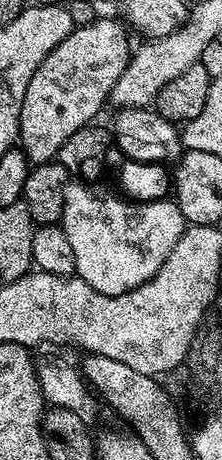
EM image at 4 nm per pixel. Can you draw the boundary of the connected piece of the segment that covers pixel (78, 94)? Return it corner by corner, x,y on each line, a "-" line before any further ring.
98,17
93,23
75,27
48,57
44,57
40,69
32,73
18,126
20,150
31,164
57,160
61,146
77,130
93,124
98,119
98,110
107,106
112,85
120,81
120,73
124,73
132,54
132,46
126,40
127,28
119,23

